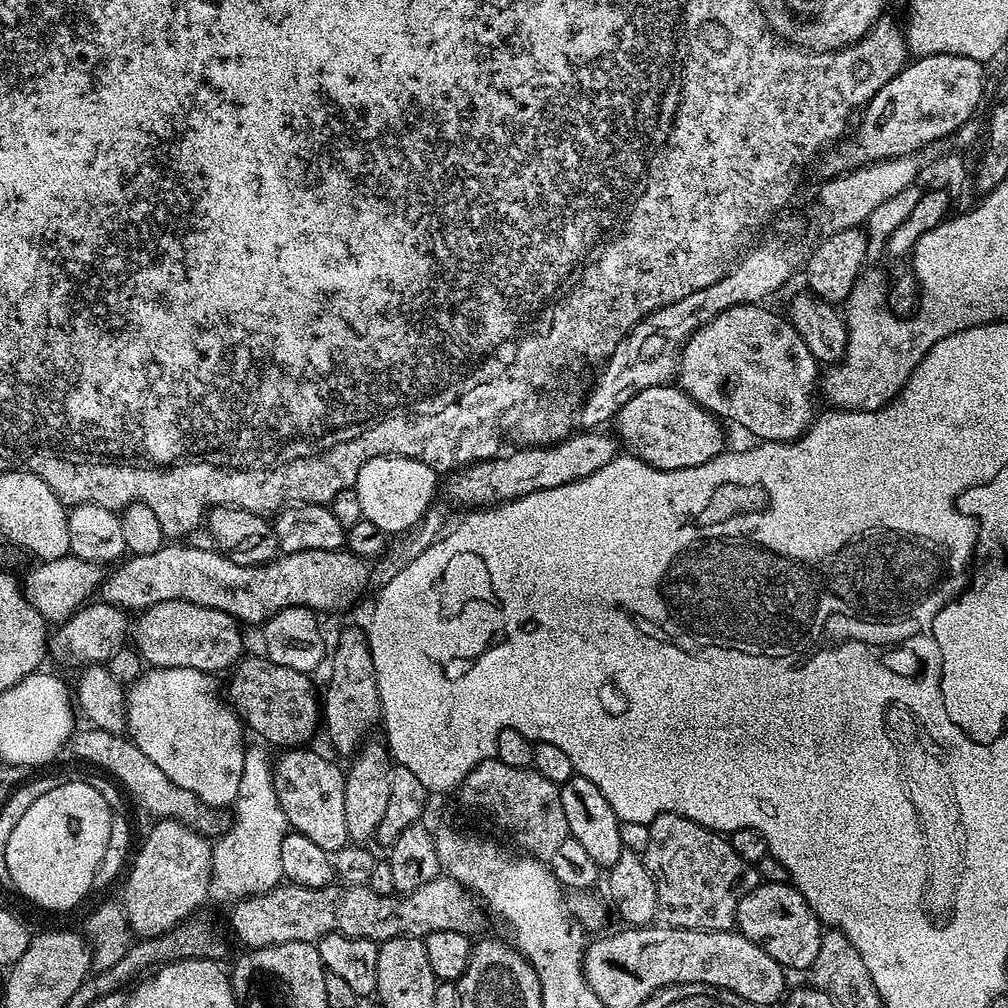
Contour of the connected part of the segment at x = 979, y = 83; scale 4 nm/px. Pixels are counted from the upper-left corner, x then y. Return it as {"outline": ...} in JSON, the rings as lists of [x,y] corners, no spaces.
{"outline":[[[938,53],[936,56],[928,56],[922,59],[913,59],[911,63],[900,69],[900,73],[894,78],[890,78],[890,82],[886,82],[886,86],[882,86],[882,90],[878,90],[874,94],[874,98],[869,100],[862,114],[864,117],[860,120],[860,129],[856,132],[856,152],[861,156],[864,162],[879,162],[886,160],[894,160],[900,156],[909,155],[911,152],[918,151],[922,147],[926,147],[928,143],[942,139],[944,136],[950,136],[952,133],[959,131],[964,124],[971,121],[976,115],[976,107],[980,104],[980,99],[984,96],[984,69],[985,65],[968,57],[950,56],[948,53]]]}

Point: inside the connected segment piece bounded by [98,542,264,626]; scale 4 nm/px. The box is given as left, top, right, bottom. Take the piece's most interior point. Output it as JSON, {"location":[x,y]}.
{"location":[210,579]}

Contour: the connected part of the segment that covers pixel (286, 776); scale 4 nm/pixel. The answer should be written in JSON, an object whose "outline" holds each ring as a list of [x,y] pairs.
{"outline":[[[296,746],[291,750],[284,750],[276,760],[276,765],[272,764],[270,768],[270,787],[276,793],[276,802],[280,809],[286,814],[289,825],[295,831],[300,832],[310,842],[318,842],[322,850],[336,853],[349,843],[349,836],[346,824],[346,798],[344,797],[345,773],[340,772],[336,764],[331,764],[324,756],[319,756],[316,752],[304,752],[303,747]]]}

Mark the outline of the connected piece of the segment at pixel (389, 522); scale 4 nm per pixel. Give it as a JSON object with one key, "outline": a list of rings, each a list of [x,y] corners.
{"outline":[[[375,456],[358,470],[354,491],[361,506],[363,519],[374,522],[385,534],[404,534],[423,521],[432,494],[436,490],[438,474],[430,466],[405,456]]]}

